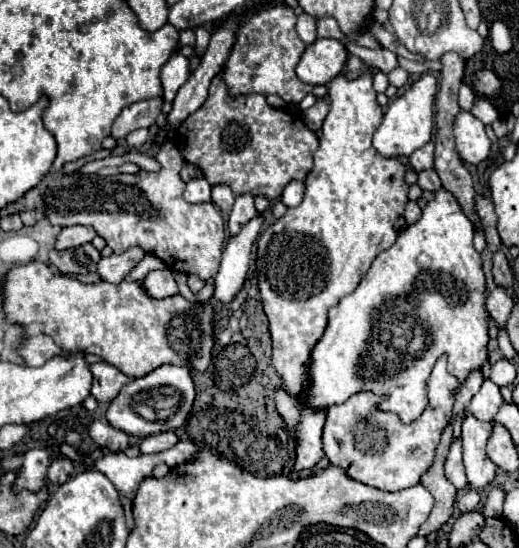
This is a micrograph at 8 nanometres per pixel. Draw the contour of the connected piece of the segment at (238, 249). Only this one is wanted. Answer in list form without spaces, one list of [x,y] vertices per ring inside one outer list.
[[[261,216],[249,220],[243,230],[237,236],[231,236],[223,248],[223,258],[217,276],[213,278],[213,298],[221,304],[229,304],[239,290],[243,288],[247,270],[249,270],[249,256],[251,256],[251,246],[257,240],[261,232]]]

